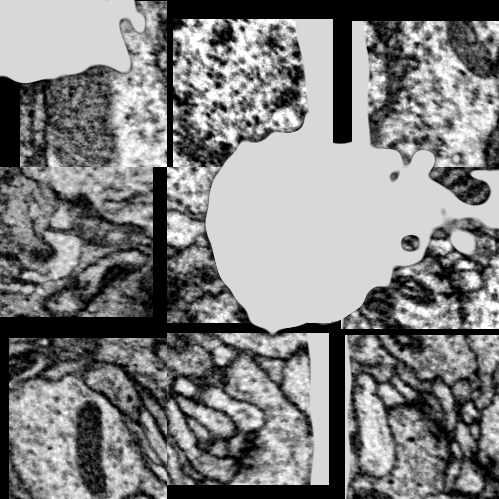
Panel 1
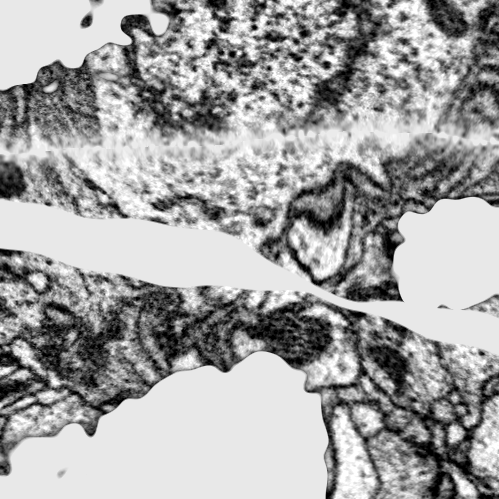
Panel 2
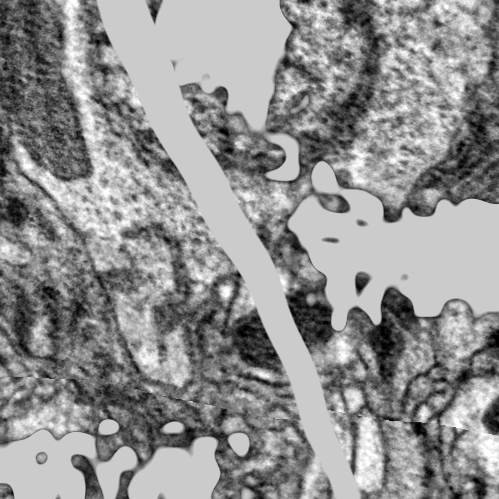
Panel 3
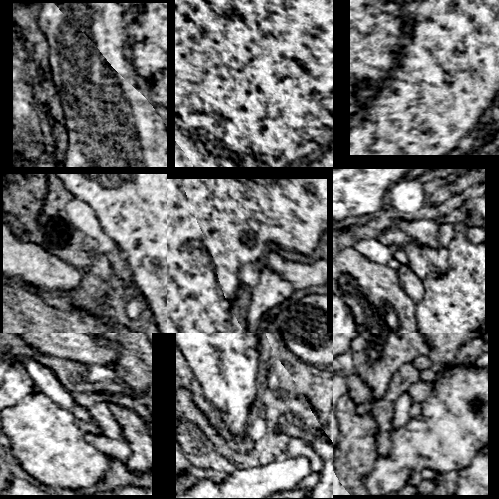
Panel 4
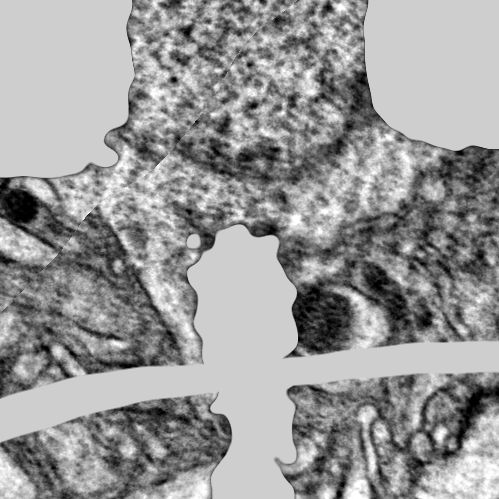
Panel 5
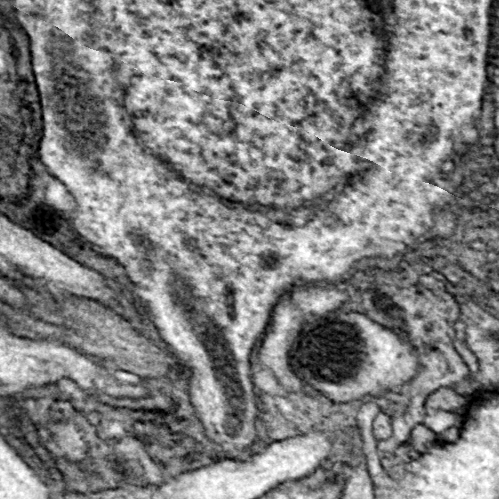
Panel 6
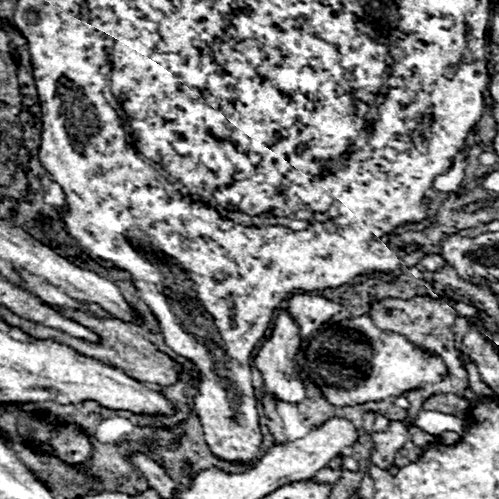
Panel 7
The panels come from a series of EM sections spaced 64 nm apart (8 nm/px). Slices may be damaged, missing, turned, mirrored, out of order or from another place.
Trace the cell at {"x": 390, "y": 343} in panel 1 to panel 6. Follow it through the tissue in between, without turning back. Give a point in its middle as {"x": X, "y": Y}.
{"x": 421, "y": 316}

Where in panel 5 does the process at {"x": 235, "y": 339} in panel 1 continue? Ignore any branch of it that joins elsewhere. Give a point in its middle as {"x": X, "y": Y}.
{"x": 338, "y": 327}

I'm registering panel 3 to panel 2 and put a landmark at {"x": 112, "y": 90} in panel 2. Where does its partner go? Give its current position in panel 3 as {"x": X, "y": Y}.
{"x": 93, "y": 108}

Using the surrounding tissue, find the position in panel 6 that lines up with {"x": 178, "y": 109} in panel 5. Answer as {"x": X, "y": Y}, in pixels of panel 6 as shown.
{"x": 202, "y": 119}

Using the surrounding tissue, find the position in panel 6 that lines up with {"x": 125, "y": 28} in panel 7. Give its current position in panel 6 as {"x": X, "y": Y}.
{"x": 125, "y": 32}

